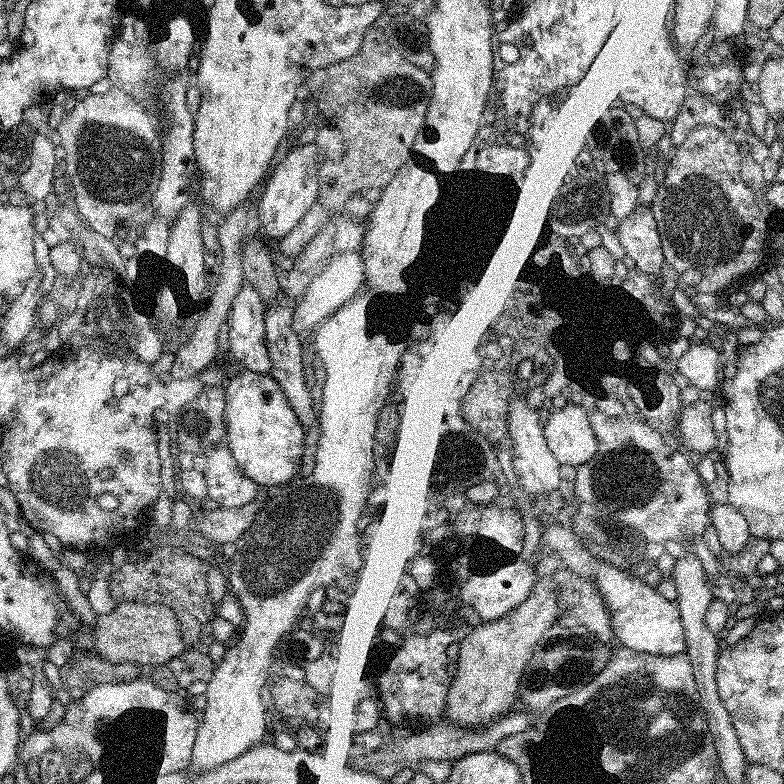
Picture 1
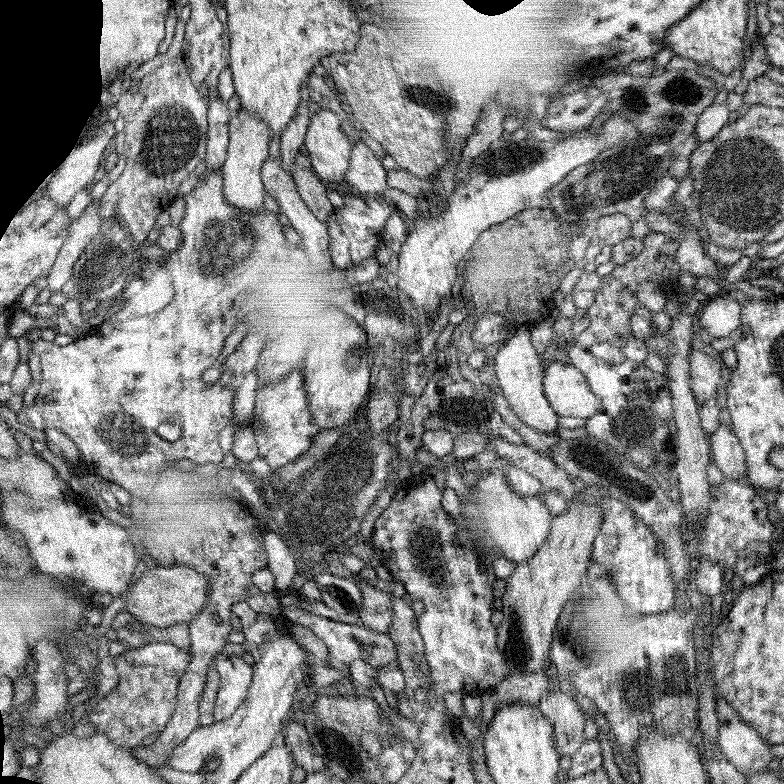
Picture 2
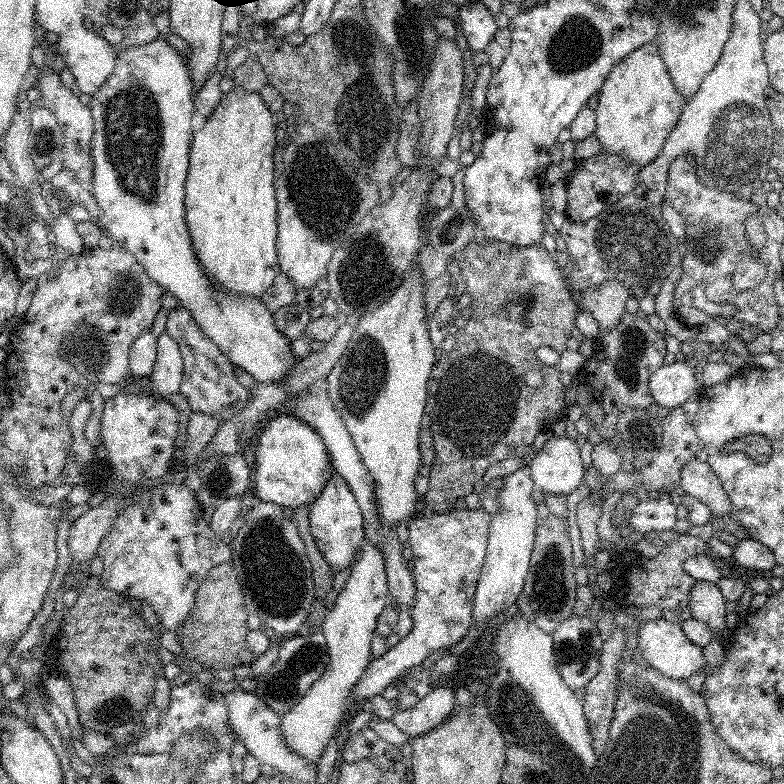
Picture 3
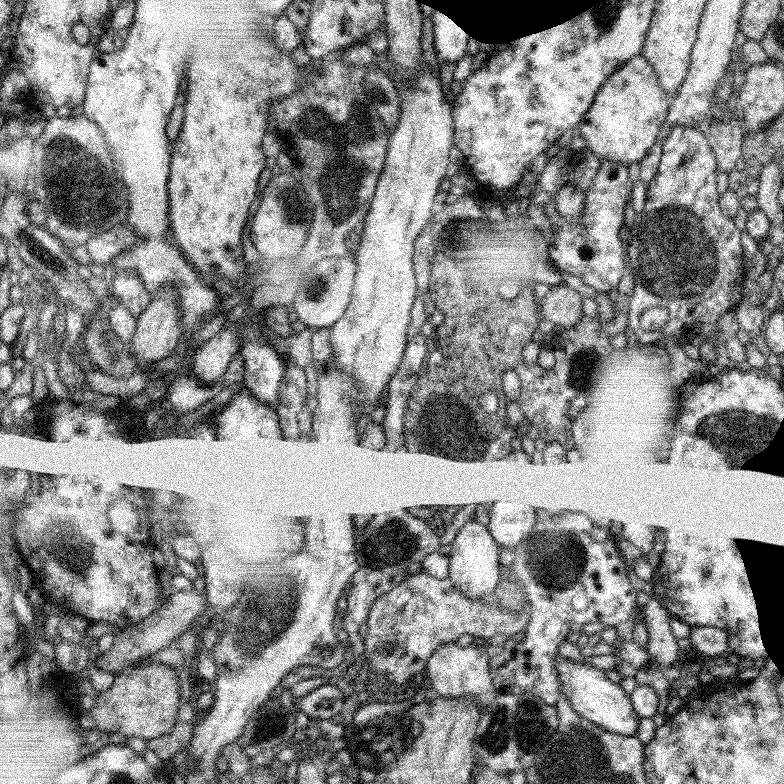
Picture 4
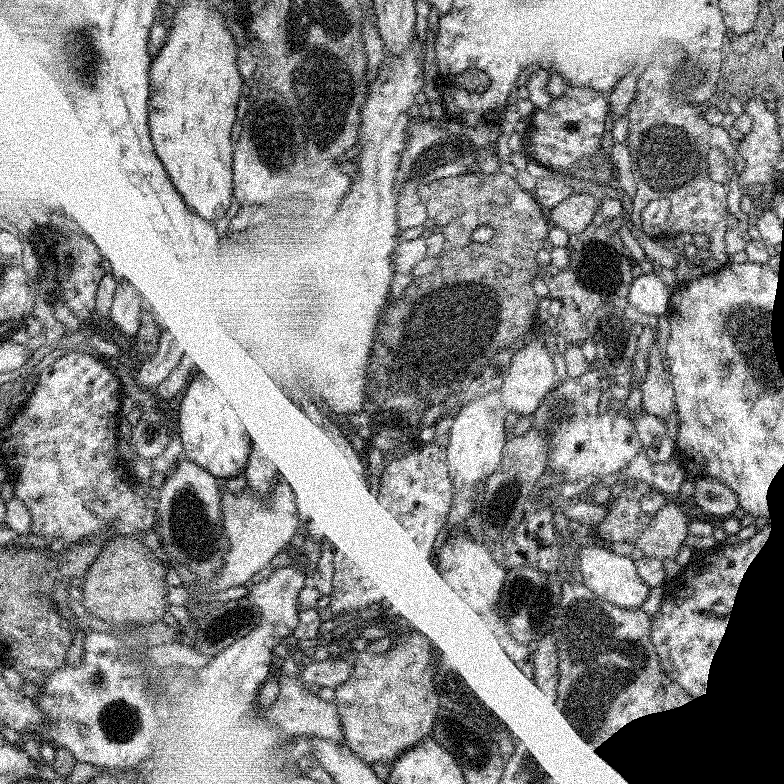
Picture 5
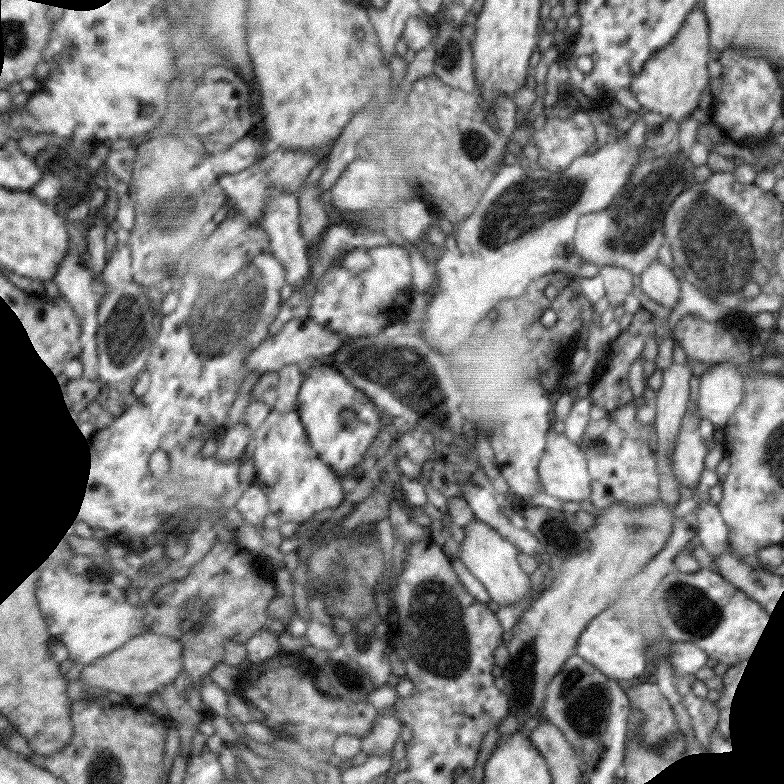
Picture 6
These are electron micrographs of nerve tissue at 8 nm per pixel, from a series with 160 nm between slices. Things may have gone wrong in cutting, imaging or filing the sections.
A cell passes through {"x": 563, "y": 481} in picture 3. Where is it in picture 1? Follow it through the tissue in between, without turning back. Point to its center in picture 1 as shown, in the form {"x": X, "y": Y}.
{"x": 569, "y": 435}

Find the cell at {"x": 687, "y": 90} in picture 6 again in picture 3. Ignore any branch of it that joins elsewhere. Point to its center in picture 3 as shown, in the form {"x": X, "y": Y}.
{"x": 639, "y": 106}

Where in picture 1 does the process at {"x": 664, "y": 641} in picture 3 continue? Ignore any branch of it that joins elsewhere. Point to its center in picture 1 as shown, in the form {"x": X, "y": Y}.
{"x": 642, "y": 621}

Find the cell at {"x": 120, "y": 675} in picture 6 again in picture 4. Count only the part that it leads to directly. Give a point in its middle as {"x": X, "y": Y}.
{"x": 144, "y": 703}

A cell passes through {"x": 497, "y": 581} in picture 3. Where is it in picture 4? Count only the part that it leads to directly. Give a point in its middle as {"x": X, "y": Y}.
{"x": 474, "y": 568}

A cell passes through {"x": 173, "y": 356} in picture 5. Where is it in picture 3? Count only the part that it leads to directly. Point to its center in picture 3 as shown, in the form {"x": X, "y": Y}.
{"x": 202, "y": 429}

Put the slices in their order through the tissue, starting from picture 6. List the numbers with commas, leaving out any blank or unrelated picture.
6, 2, 1, 4, 5, 3

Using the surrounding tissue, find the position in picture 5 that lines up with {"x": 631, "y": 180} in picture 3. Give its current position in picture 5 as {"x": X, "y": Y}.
{"x": 588, "y": 119}

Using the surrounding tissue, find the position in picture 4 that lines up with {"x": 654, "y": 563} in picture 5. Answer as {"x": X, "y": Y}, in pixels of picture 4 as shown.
{"x": 651, "y": 700}

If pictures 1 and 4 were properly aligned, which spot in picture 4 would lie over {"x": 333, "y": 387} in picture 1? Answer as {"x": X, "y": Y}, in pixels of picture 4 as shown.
{"x": 323, "y": 391}

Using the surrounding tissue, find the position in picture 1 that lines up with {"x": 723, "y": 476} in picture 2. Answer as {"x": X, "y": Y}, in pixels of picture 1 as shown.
{"x": 716, "y": 524}

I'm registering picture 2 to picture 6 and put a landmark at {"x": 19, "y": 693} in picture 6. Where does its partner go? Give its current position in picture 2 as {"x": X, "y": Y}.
{"x": 57, "y": 641}

